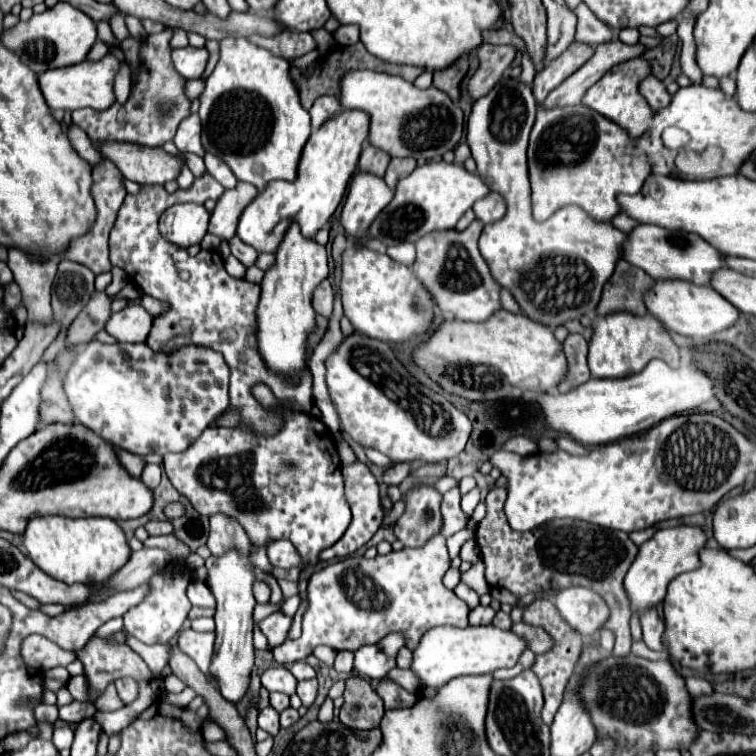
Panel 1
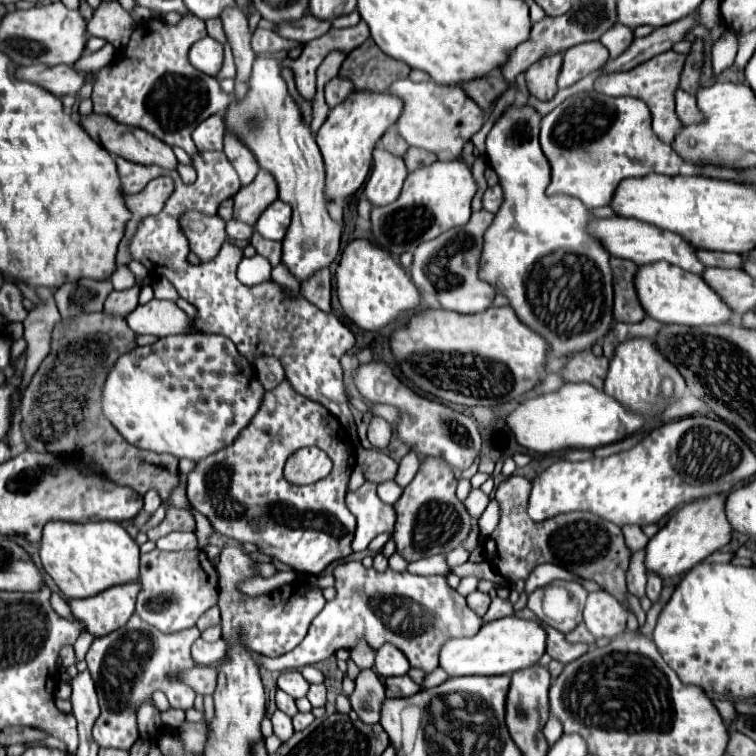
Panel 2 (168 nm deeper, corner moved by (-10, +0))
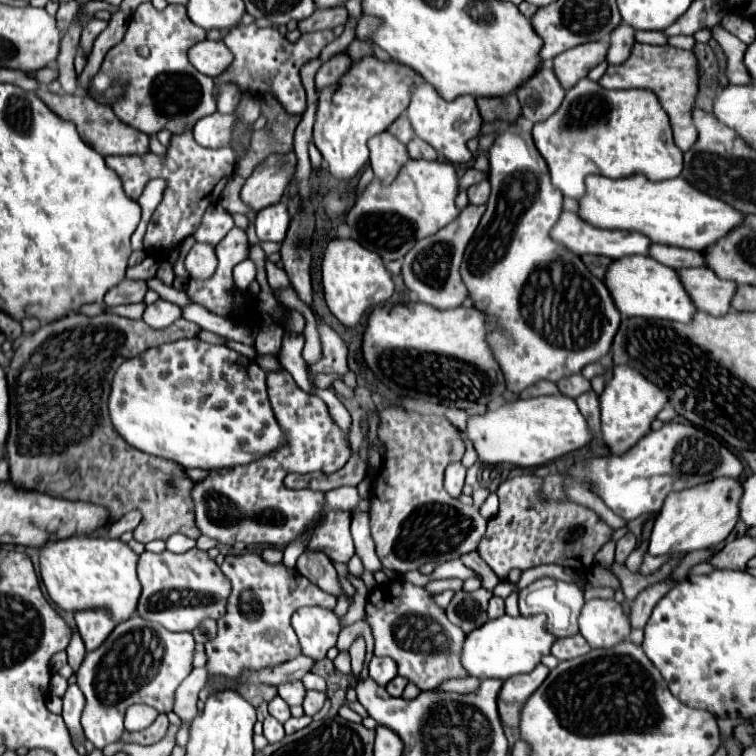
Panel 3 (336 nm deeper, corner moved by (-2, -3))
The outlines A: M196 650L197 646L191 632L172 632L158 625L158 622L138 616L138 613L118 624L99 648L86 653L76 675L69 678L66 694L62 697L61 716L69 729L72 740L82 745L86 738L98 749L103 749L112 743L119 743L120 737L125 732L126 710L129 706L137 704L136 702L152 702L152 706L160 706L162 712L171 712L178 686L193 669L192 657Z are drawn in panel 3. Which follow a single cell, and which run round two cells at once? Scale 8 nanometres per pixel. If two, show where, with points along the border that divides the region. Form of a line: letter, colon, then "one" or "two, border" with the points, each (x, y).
A: two, border (75, 675), (75, 682), (84, 696), (84, 705), (80, 714), (80, 727), (85, 737)

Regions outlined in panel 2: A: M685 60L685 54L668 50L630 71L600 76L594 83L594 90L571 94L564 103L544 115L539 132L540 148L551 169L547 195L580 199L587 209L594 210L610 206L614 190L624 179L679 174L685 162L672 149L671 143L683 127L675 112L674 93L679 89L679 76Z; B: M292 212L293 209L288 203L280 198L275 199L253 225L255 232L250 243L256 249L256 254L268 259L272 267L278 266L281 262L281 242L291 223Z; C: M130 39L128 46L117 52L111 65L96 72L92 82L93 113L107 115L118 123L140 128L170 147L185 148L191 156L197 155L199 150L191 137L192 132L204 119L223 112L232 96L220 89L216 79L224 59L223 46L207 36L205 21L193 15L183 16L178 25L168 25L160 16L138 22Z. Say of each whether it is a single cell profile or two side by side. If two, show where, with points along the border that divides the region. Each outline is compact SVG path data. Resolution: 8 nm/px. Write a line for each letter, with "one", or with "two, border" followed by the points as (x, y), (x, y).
A: two, border (594, 90), (609, 96), (641, 100), (649, 111), (653, 132), (670, 144)
B: two, border (255, 232), (263, 238), (280, 242)
C: two, border (206, 36), (200, 38), (188, 50), (188, 59), (201, 73), (215, 76)

